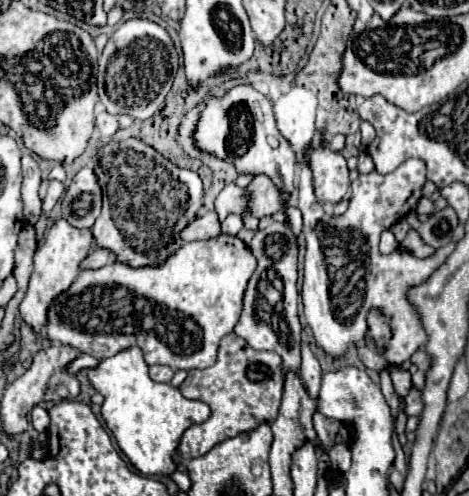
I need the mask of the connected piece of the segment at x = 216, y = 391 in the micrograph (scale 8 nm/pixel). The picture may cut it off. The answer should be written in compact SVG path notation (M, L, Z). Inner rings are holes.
M228 333L220 341L216 363L206 369L188 371L186 381L178 387L184 397L200 399L212 409L212 417L206 423L192 425L182 435L182 445L178 447L182 463L186 465L190 459L206 455L212 447L226 439L232 439L244 431L252 431L262 421L274 421L282 399L282 387L282 359L270 351L256 351L236 333Z

